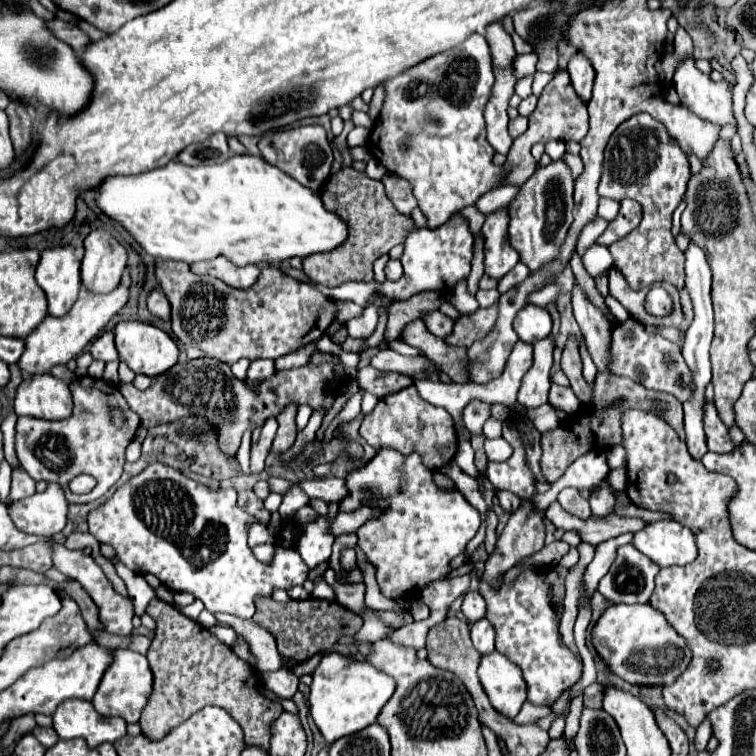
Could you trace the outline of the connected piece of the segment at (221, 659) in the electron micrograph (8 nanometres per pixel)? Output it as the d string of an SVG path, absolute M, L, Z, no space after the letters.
M152 598L148 614L156 620L158 628L148 648L148 662L154 674L154 690L140 716L142 732L154 740L166 736L170 728L178 726L204 706L220 706L242 726L246 746L270 746L270 724L280 716L282 706L256 692L260 684L256 670L242 662L226 644L210 634L198 622L186 618L164 600Z

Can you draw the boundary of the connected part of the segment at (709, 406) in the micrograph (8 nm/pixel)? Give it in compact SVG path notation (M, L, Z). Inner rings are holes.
M704 398L704 434L706 434L706 444L710 452L718 452L718 454L728 454L734 450L734 444L728 436L728 428L724 426L724 422L718 418L716 406Z

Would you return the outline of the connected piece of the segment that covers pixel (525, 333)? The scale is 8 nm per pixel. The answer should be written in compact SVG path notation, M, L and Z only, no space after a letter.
M528 304L514 318L514 330L522 342L534 344L546 338L552 330L552 318L546 308Z

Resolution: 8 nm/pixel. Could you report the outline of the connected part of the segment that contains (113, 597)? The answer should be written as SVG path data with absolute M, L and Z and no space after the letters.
M54 544L54 556L52 556L52 558L54 558L54 566L56 566L60 572L64 572L66 576L78 580L78 582L82 584L82 588L90 594L90 598L92 598L94 604L98 606L98 618L100 618L100 622L102 622L105 631L116 635L130 635L132 633L132 618L134 618L132 600L120 596L120 594L112 588L110 580L104 576L102 568L94 562L92 556L84 554L82 550L68 550L68 548L62 546L62 544Z

